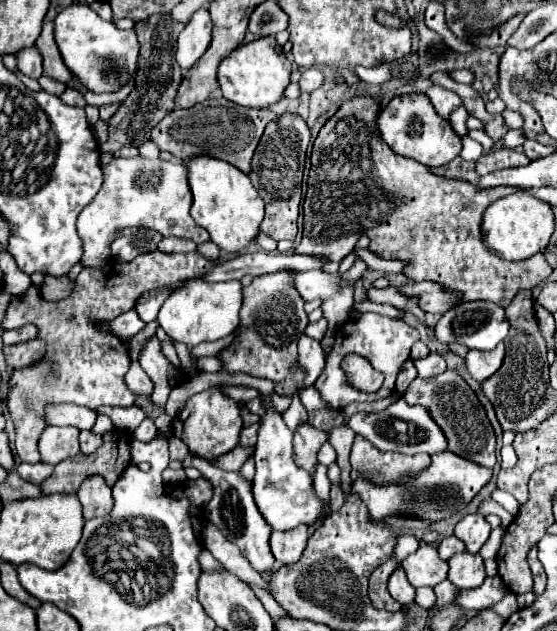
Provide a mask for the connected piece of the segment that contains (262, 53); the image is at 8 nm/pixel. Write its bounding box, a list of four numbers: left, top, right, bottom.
[217,36,291,108]

